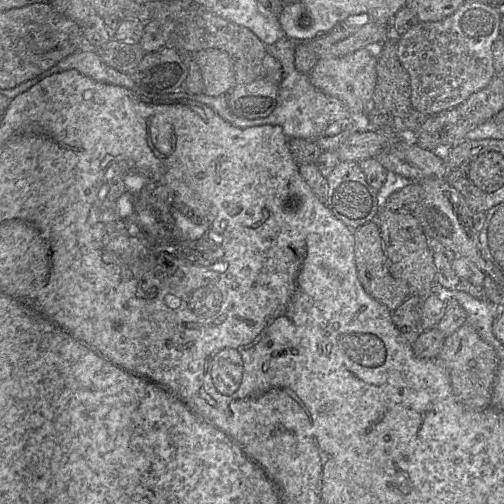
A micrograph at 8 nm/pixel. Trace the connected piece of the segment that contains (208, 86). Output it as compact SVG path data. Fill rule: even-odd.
M217 48L192 53L204 83L203 94L228 94L236 85L234 63L230 55Z

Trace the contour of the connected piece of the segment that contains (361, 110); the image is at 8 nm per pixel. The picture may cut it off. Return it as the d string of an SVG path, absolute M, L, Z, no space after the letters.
M361 48L351 54L335 58L319 58L308 74L312 85L328 96L340 100L355 114L367 114L372 108L372 98L377 82L376 48Z

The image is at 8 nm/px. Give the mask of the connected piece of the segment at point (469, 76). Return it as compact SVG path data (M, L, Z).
M465 1L453 14L437 22L420 22L396 41L397 57L410 78L411 105L423 115L431 116L452 109L473 93L485 88L495 75L492 45L500 38L501 14L479 3Z

